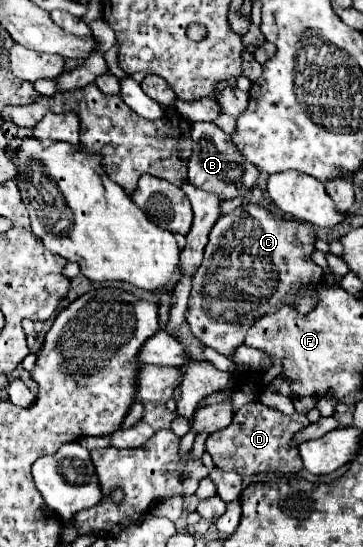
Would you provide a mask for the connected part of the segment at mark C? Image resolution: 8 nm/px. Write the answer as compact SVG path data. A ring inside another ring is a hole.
M241 205L233 213L221 215L209 233L203 263L193 277L189 309L185 315L191 333L211 349L223 355L231 355L233 349L243 343L245 333L255 323L255 319L277 311L285 303L295 303L299 285L321 281L323 271L311 261L311 253L315 249L313 239L315 231L309 227L309 223L277 217L257 205Z

